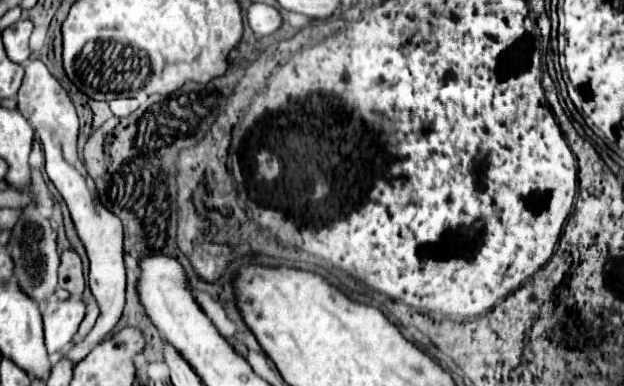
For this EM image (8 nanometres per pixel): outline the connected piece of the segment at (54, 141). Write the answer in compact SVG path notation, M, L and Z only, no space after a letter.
M29 59L23 67L25 67L25 77L23 77L23 83L19 89L19 105L17 107L21 109L21 113L25 113L25 117L29 117L29 123L39 131L39 137L43 141L43 151L45 151L45 171L47 171L51 183L55 185L55 189L65 199L71 219L75 223L75 229L79 233L79 239L85 245L85 251L87 251L87 257L91 263L89 289L101 309L95 327L63 355L71 363L79 363L89 355L89 351L95 345L105 341L105 337L113 331L113 327L121 319L121 313L125 307L123 225L121 225L119 217L115 217L105 207L101 207L93 179L89 177L85 165L77 157L79 121L77 121L77 113L73 109L69 95L59 85L59 81L47 71L43 61Z

